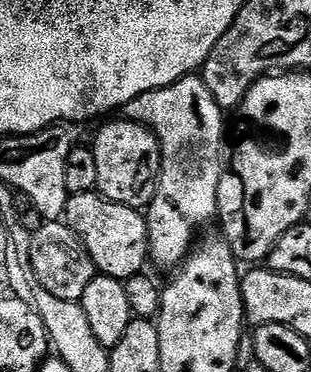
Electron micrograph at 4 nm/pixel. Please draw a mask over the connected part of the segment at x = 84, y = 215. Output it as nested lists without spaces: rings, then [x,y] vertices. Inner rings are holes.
[[[97,192],[71,194],[64,221],[72,228],[72,232],[76,232],[76,236],[80,236],[84,248],[88,248],[88,256],[92,256],[94,269],[99,275],[125,280],[147,269],[150,237],[143,211],[116,204]]]

